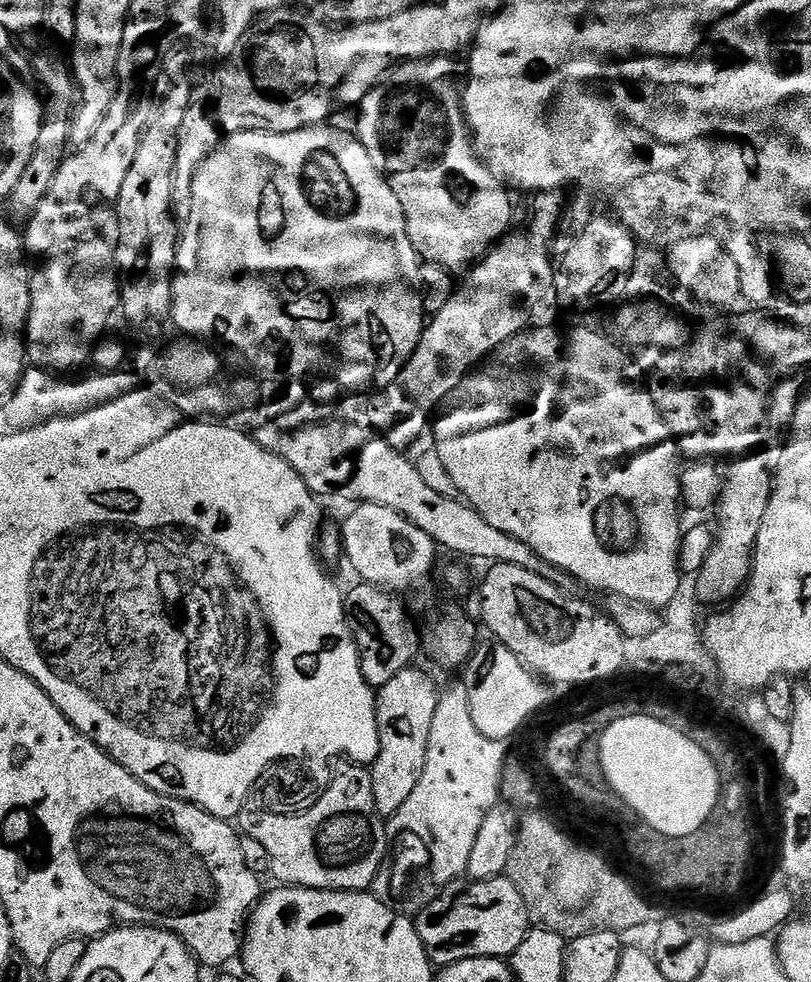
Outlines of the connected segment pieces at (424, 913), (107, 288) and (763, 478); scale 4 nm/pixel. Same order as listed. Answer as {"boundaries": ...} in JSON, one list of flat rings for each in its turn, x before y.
{"boundaries":[[[496,876,492,880,472,880,465,888,462,885,456,882,448,886,452,888,430,901,421,910,420,917,415,917,416,933,422,938,428,959,433,965,443,966,466,958,511,958,530,927,528,907,514,882]],[[104,240,79,241,71,250,53,255,41,272,31,273,32,309,28,311,26,329,29,365,53,374,68,374,71,368,91,361,92,347,105,335,104,327,121,307,122,277,116,267,116,250]],[[748,456,745,460,736,460,729,466,728,472,726,468,720,494,714,504,717,516,714,523,715,540,702,566,695,573,694,595,701,605,723,605,747,585,752,572,752,555,758,542,758,530,762,526,762,518,766,518,766,506,771,496,770,472,760,465,758,457]]]}

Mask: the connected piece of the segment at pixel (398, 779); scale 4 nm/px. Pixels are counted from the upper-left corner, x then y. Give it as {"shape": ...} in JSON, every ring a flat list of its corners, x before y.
{"shape":[[419,667,404,668,386,686,382,686,376,692,376,717,378,718,378,758,371,764,372,785,374,786,374,802,381,817,392,816,398,810,402,810,402,802,410,798,414,786,418,786,418,778,422,778,422,770,426,766,426,746,430,742,432,723,436,707,440,701,436,684,424,672,419,672]]}

